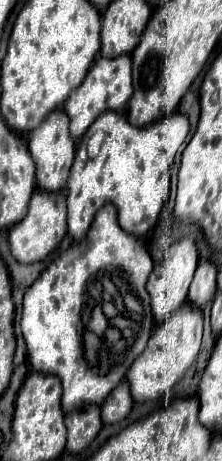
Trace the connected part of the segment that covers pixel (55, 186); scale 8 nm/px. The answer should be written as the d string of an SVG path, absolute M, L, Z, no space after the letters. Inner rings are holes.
M54 110L40 128L32 130L30 134L30 154L36 162L36 186L42 190L50 190L50 192L58 192L66 188L66 180L70 174L70 166L74 160L74 142L70 140L70 132L68 132L68 116L64 114L64 110Z

